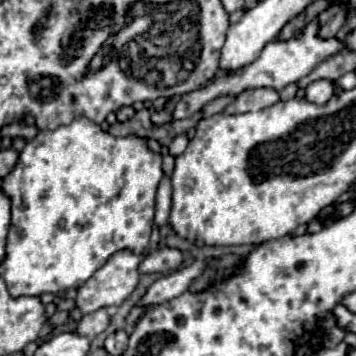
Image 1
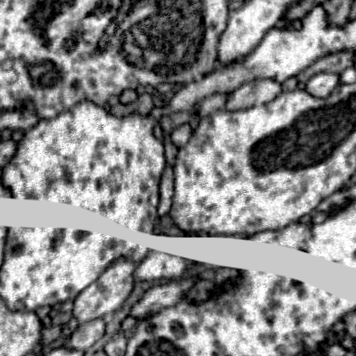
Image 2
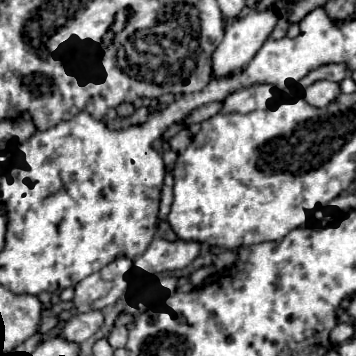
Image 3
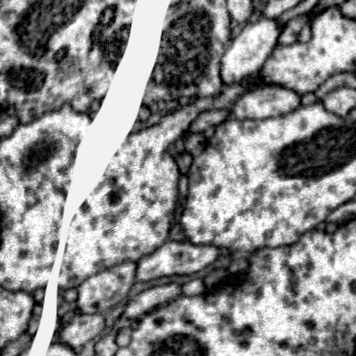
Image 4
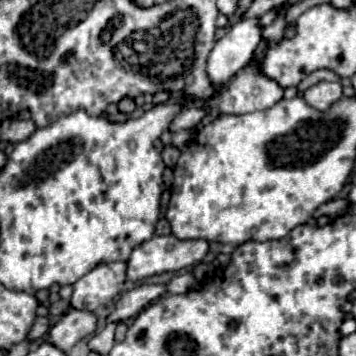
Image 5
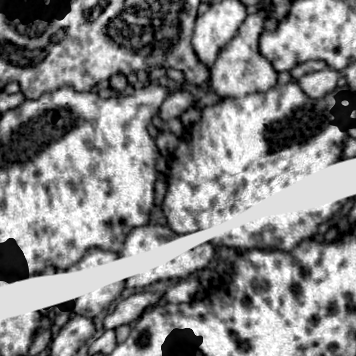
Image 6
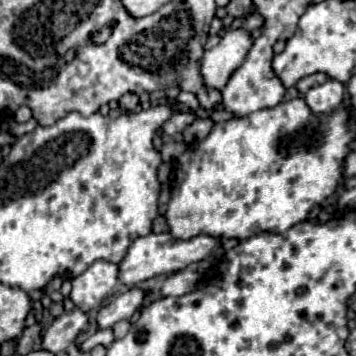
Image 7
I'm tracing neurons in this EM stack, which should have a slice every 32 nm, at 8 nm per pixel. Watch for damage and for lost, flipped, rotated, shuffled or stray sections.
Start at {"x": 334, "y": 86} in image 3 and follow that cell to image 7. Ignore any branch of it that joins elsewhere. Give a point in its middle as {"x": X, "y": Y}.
{"x": 322, "y": 100}

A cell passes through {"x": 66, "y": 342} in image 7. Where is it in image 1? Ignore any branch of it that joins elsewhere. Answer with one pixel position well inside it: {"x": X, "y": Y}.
{"x": 92, "y": 324}

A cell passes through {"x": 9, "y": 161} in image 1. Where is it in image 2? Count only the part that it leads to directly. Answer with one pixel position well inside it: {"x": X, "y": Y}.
{"x": 2, "y": 153}

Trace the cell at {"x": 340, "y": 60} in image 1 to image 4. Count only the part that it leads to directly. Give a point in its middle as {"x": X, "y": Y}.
{"x": 336, "y": 81}

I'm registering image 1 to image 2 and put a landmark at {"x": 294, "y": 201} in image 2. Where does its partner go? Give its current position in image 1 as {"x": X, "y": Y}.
{"x": 293, "y": 209}

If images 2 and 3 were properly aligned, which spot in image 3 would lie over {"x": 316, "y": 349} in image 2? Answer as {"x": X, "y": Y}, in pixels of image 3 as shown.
{"x": 319, "y": 330}

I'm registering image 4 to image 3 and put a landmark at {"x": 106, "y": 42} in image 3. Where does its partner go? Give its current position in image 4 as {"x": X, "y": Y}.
{"x": 96, "y": 38}

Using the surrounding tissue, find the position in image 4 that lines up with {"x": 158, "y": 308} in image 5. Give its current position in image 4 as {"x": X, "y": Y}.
{"x": 165, "y": 310}

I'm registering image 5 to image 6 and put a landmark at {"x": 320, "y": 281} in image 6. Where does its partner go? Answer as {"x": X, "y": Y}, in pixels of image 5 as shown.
{"x": 310, "y": 257}

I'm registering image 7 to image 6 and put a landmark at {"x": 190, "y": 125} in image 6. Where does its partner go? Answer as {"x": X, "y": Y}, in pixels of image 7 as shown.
{"x": 195, "y": 137}

